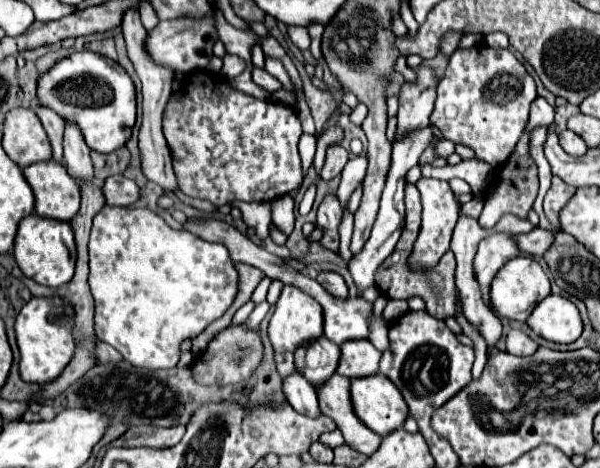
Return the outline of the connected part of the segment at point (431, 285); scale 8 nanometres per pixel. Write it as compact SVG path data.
M407 185L407 189L405 189L405 207L407 207L405 229L403 229L401 239L399 239L395 251L391 253L391 257L387 257L383 261L383 265L379 267L379 271L375 273L375 285L389 299L409 299L409 297L415 297L415 295L421 297L425 301L425 311L431 313L431 317L435 317L439 321L445 321L447 317L457 317L455 257L453 257L451 251L447 251L447 261L439 261L435 267L429 267L427 277L425 277L425 273L409 269L407 259L413 251L413 243L415 243L419 229L421 229L421 197L419 197L419 191L413 185Z

